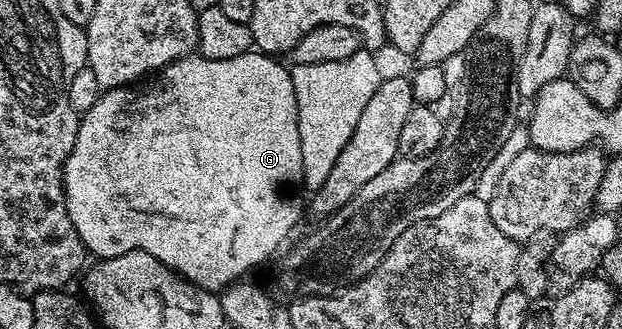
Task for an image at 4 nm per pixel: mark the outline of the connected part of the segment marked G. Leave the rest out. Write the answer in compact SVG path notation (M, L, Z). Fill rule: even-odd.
M261 52L232 56L232 60L208 60L191 56L176 60L171 66L157 71L156 77L150 80L155 82L142 84L147 86L115 86L98 95L96 104L92 104L92 108L81 115L76 144L72 144L72 152L62 167L62 187L66 190L68 216L72 216L72 224L80 240L95 259L124 256L124 252L133 250L148 252L200 289L221 292L227 286L245 279L253 266L260 265L293 232L298 222L298 202L290 189L302 182L300 124L292 76L289 69L278 62L281 61L277 57Z

